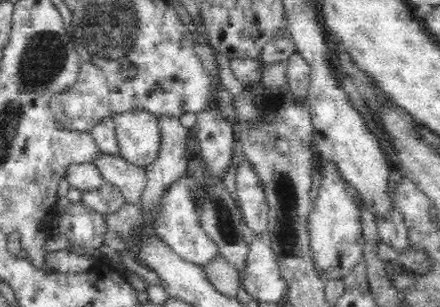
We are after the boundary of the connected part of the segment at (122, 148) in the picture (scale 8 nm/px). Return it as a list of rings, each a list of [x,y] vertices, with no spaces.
[[[129,112],[113,114],[117,153],[131,168],[144,170],[156,159],[159,145],[154,114]]]

